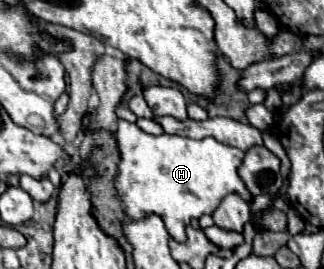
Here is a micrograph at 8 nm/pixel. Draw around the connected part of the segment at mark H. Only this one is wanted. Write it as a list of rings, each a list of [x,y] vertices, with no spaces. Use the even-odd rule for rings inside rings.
[[[118,120],[118,146],[122,160],[116,188],[128,218],[140,220],[148,218],[148,214],[156,214],[164,220],[168,234],[178,242],[186,240],[186,224],[192,218],[210,214],[226,194],[238,192],[246,202],[252,202],[250,192],[236,172],[244,152],[220,144],[214,138],[192,140],[176,134],[152,136],[132,122]],[[198,144],[204,144],[204,148]]]

